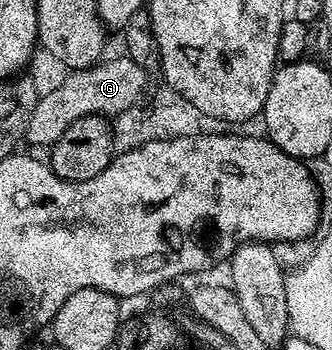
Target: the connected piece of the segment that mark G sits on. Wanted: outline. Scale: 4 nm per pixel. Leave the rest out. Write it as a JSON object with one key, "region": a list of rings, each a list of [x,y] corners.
{"region":[[[129,56],[99,60],[92,66],[67,73],[67,78],[55,90],[50,90],[39,97],[36,108],[32,108],[32,116],[26,125],[27,143],[49,148],[60,135],[72,124],[72,120],[80,120],[80,116],[117,116],[132,111],[139,105],[142,93],[146,90],[147,67]]]}

